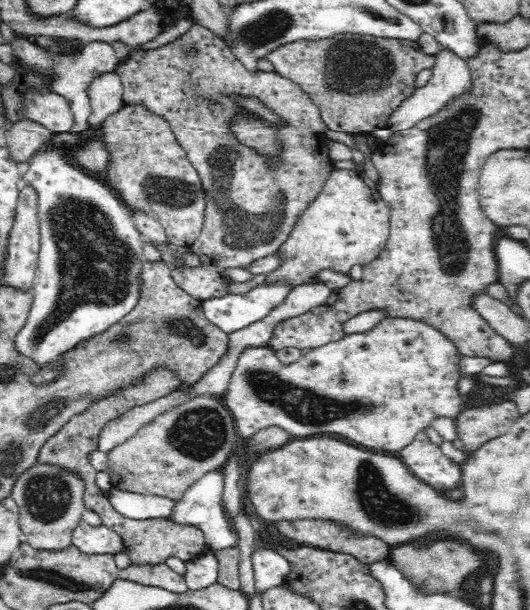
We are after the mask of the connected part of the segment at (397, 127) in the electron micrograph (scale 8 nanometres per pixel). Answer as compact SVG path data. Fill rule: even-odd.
M440 49L434 57L435 63L431 80L428 80L424 87L415 88L413 94L402 101L402 104L388 117L387 125L391 131L407 131L416 126L417 122L446 108L454 98L470 92L472 76L466 60L448 49Z

